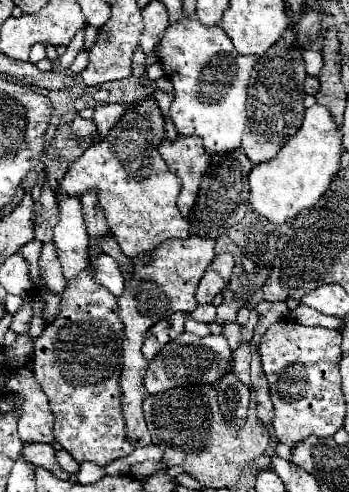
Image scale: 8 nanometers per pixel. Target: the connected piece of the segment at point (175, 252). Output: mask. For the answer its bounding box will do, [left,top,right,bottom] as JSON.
[118,237,214,447]

